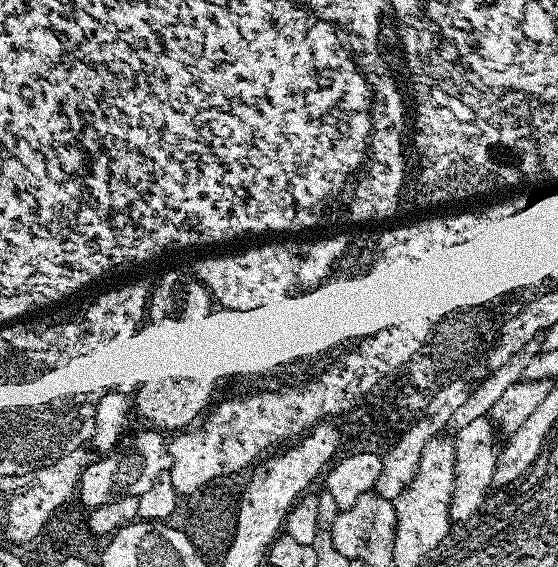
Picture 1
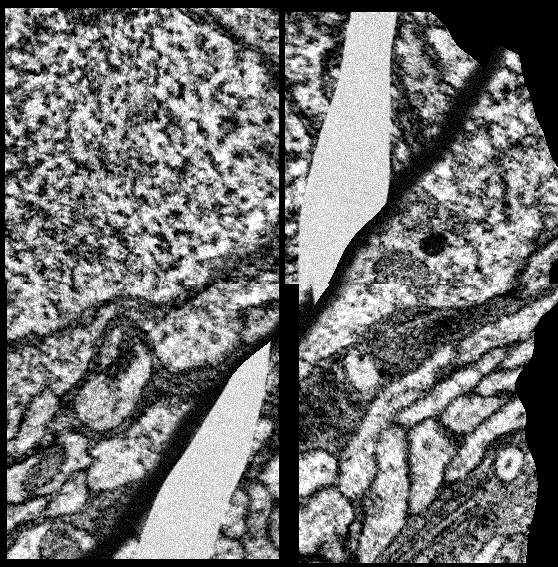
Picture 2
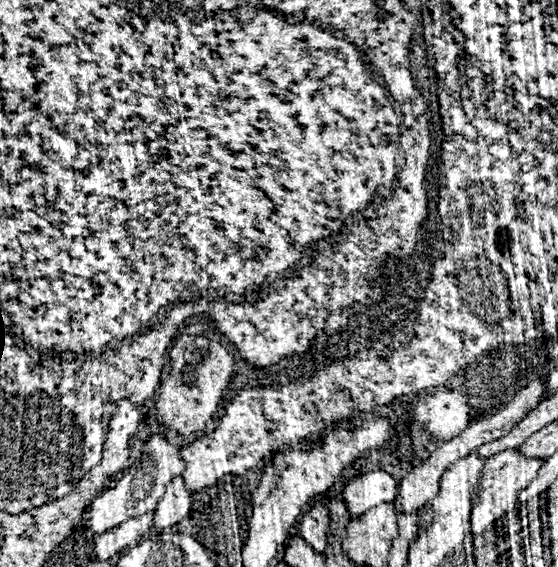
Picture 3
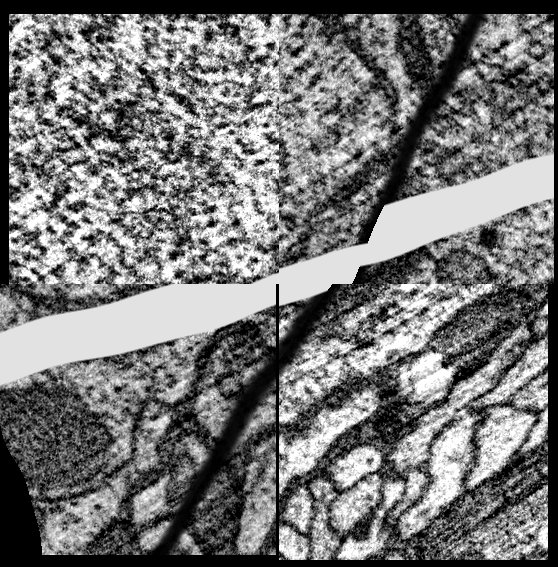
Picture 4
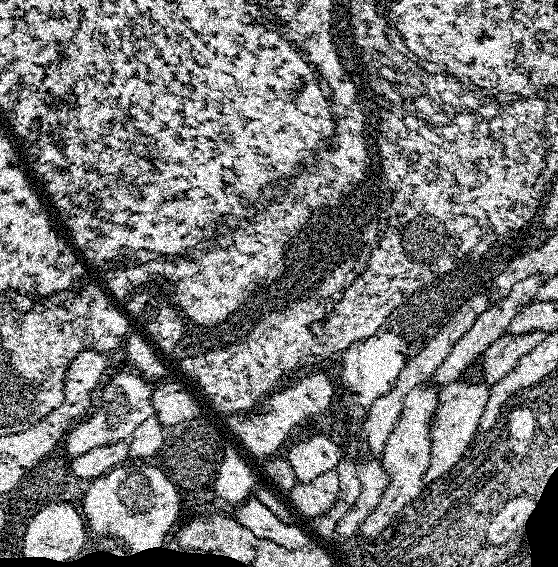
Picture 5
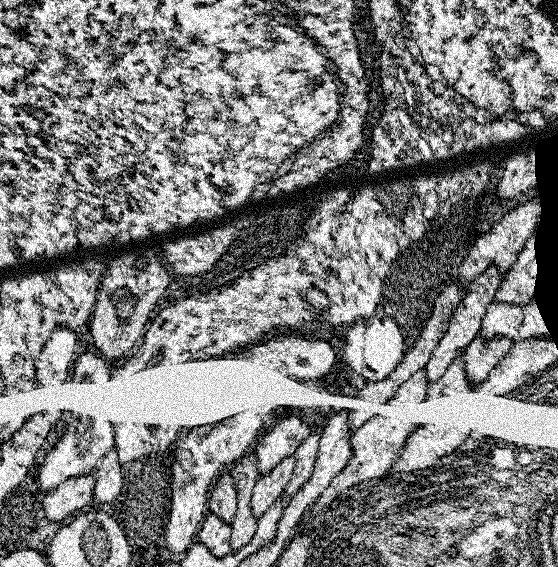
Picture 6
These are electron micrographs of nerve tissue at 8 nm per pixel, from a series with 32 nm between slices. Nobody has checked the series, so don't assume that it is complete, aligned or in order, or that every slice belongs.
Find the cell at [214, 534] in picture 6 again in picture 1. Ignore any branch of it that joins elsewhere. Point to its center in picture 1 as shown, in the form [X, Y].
[298, 560]

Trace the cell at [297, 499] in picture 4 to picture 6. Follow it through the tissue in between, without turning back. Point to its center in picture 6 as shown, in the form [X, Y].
[224, 500]

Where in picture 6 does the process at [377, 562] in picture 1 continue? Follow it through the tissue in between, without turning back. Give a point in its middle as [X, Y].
[265, 492]

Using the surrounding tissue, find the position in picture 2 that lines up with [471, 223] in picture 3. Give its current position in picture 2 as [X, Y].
[402, 225]

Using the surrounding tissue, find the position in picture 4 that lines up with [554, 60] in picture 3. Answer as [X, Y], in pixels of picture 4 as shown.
[514, 29]

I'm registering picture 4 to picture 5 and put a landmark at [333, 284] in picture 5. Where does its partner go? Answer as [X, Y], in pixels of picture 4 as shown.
[365, 299]

